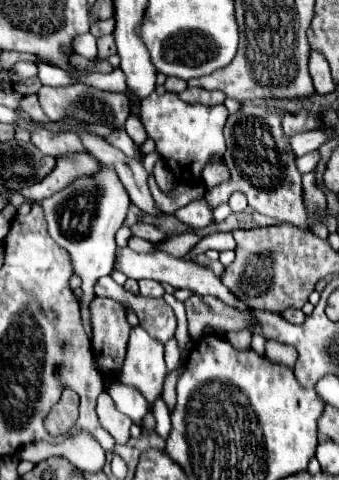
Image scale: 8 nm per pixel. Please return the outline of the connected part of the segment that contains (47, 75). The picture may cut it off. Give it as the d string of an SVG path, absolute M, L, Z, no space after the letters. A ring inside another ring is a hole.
M39 64L39 74L41 74L43 84L49 84L49 86L69 86L69 84L75 84L73 72L69 74L65 70L61 70L61 68L55 68L55 66Z

